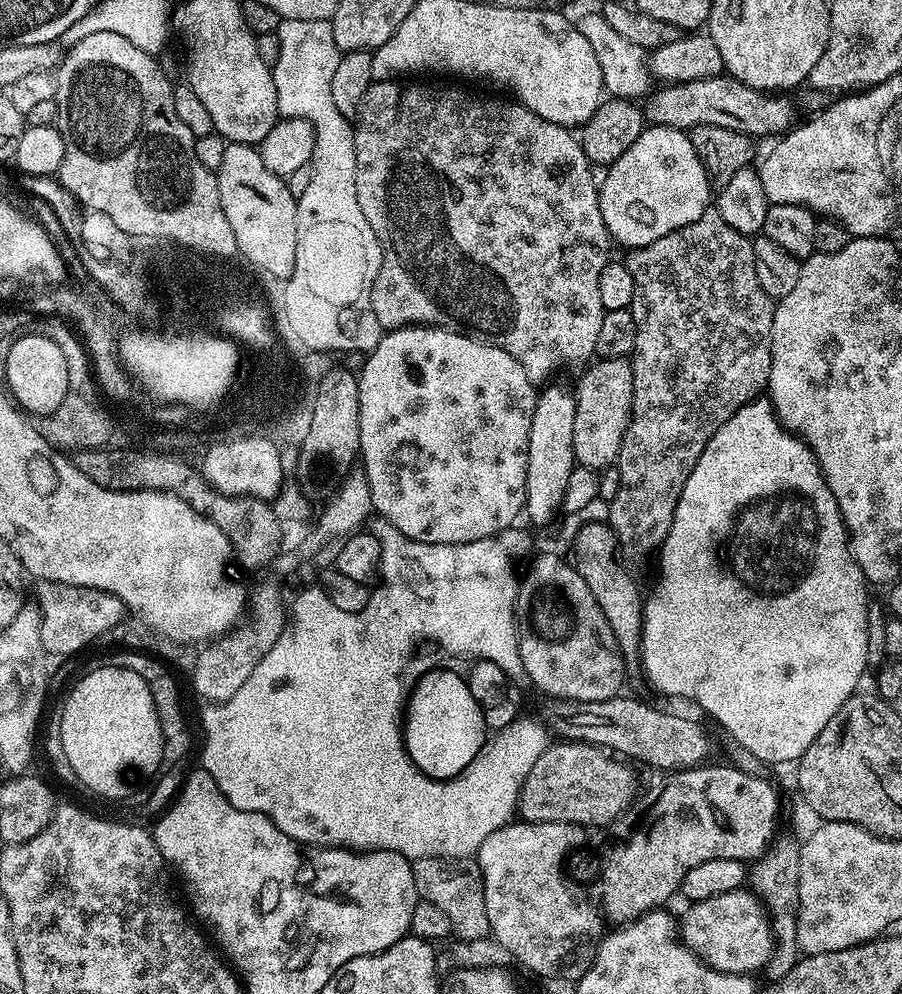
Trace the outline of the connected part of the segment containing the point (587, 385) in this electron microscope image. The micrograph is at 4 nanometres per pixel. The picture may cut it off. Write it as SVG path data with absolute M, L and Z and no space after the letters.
M600 358L589 363L584 370L580 385L574 388L574 454L579 467L603 470L615 465L620 458L622 438L626 434L634 398L632 365L624 358Z

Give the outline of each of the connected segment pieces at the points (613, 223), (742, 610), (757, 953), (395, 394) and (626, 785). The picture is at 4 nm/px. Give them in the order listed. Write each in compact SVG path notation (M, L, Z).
M661 124L655 126L645 127L642 134L638 134L638 142L634 142L634 146L630 146L630 150L626 150L626 154L622 154L622 158L618 158L613 164L607 165L606 171L608 172L598 184L598 191L600 193L600 209L602 210L602 218L604 225L608 231L609 237L613 241L616 240L620 244L625 244L625 249L631 250L634 248L641 248L650 242L658 242L658 238L662 238L666 234L670 234L674 230L678 230L682 226L690 226L690 222L698 222L698 218L702 218L702 214L709 211L710 201L714 196L714 189L708 179L706 170L702 166L702 162L698 158L698 154L692 145L692 137L683 128L667 128Z
M757 398L743 404L730 422L722 426L706 442L702 458L690 470L686 486L676 503L670 530L658 549L660 577L644 600L644 625L640 630L638 663L644 667L644 676L656 692L664 696L681 696L693 700L708 716L713 716L739 747L754 754L765 765L788 764L800 756L821 733L826 722L859 689L860 675L869 667L866 638L868 637L869 585L855 557L852 556L848 527L838 508L838 502L826 482L824 472L808 445L794 432L789 432L772 410L771 399Z
M747 887L718 894L692 904L689 912L678 920L678 935L693 954L714 970L726 974L756 974L772 956L772 922L764 904Z
M409 326L385 331L380 337L378 346L367 353L365 362L358 368L358 426L360 427L359 459L364 460L362 471L370 482L372 507L379 519L388 520L406 538L426 542L427 544L465 544L481 540L487 536L496 536L504 528L511 528L525 511L526 498L526 458L530 442L530 422L534 418L534 406L538 395L537 385L522 370L510 354L501 348L491 348L485 340L473 340L463 348L465 336L452 332L449 328L431 326Z
M556 742L549 746L534 762L530 774L526 774L526 782L520 791L518 816L521 821L530 824L542 822L566 822L579 824L585 829L611 826L636 803L636 772L631 763L609 754L603 747L594 744L581 744L579 742Z

